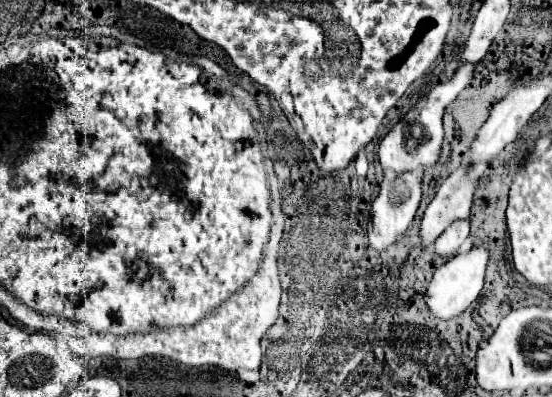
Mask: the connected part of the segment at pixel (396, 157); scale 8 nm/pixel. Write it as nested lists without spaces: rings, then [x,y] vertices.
[[[461,66],[461,70],[445,84],[435,86],[431,92],[419,98],[419,102],[407,112],[407,116],[391,128],[391,132],[381,140],[379,144],[379,162],[383,170],[393,170],[395,174],[405,174],[409,170],[421,168],[423,172],[433,168],[441,158],[441,146],[443,146],[443,112],[445,108],[457,98],[457,94],[471,82],[475,66]]]

